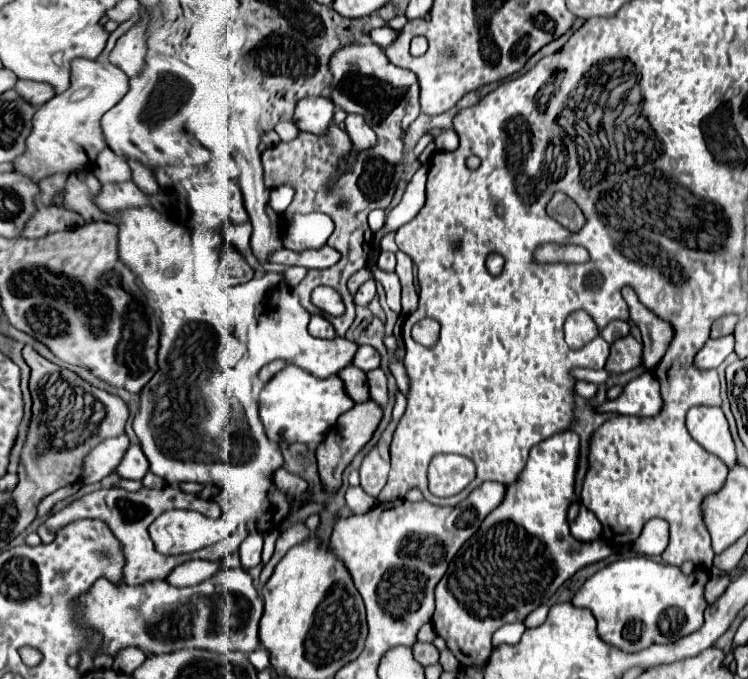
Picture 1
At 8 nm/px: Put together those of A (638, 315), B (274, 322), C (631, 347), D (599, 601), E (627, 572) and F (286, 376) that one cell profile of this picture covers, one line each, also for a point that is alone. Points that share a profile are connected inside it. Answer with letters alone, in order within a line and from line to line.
A
B
C
D E
F

